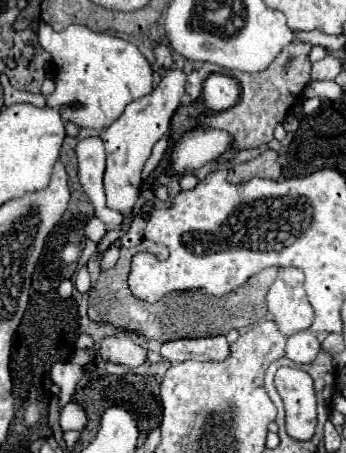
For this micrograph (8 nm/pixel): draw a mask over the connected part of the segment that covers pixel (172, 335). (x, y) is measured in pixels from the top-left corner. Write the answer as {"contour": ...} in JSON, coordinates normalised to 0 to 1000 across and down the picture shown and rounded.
{"contour":[[[410,530],[387,547],[347,547],[347,570],[341,570],[335,587],[295,600],[289,614],[277,618],[277,627],[266,631],[266,640],[254,645],[260,649],[260,658],[254,658],[254,667],[260,667],[254,698],[272,711],[318,711],[318,715],[341,720],[347,728],[387,728],[387,733],[410,737],[428,751],[491,755],[491,751],[514,751],[514,746],[590,746],[590,742],[659,737],[665,728],[694,728],[694,724],[740,720],[763,706],[792,706],[775,689],[769,645],[792,627],[792,618],[803,609],[803,596],[812,589],[783,587],[769,596],[757,596],[757,600],[746,600],[699,636],[688,636],[688,640],[676,640],[676,645],[665,645],[642,658],[607,653],[584,640],[561,640],[561,645],[480,649],[462,667],[428,671],[416,662],[399,662],[376,645],[376,631],[370,631],[376,574],[399,556],[434,556],[434,561],[457,565],[457,574],[486,570],[486,547],[468,543],[468,539],[451,539],[439,530]]]}

